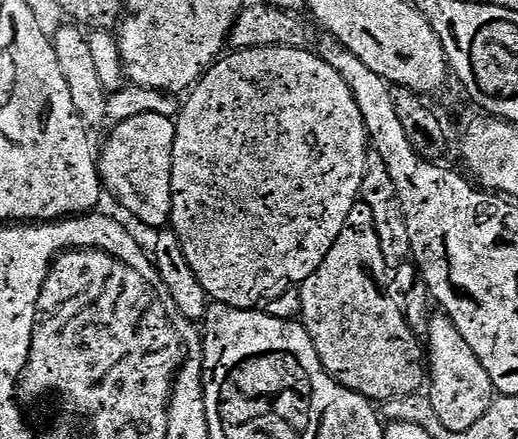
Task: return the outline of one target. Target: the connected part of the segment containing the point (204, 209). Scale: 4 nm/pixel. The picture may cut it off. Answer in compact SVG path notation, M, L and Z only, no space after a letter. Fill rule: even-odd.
M239 49L218 59L204 77L188 90L175 124L177 134L171 167L171 227L183 247L183 255L187 255L187 263L191 263L191 271L195 271L199 283L203 283L205 292L214 302L236 309L256 310L262 303L280 296L281 293L300 287L321 266L335 239L339 239L347 223L347 215L351 215L351 207L360 198L363 175L369 162L369 132L365 130L365 120L359 111L359 103L355 103L355 95L351 87L347 87L343 75L339 75L335 67L331 67L316 52L308 49Z

